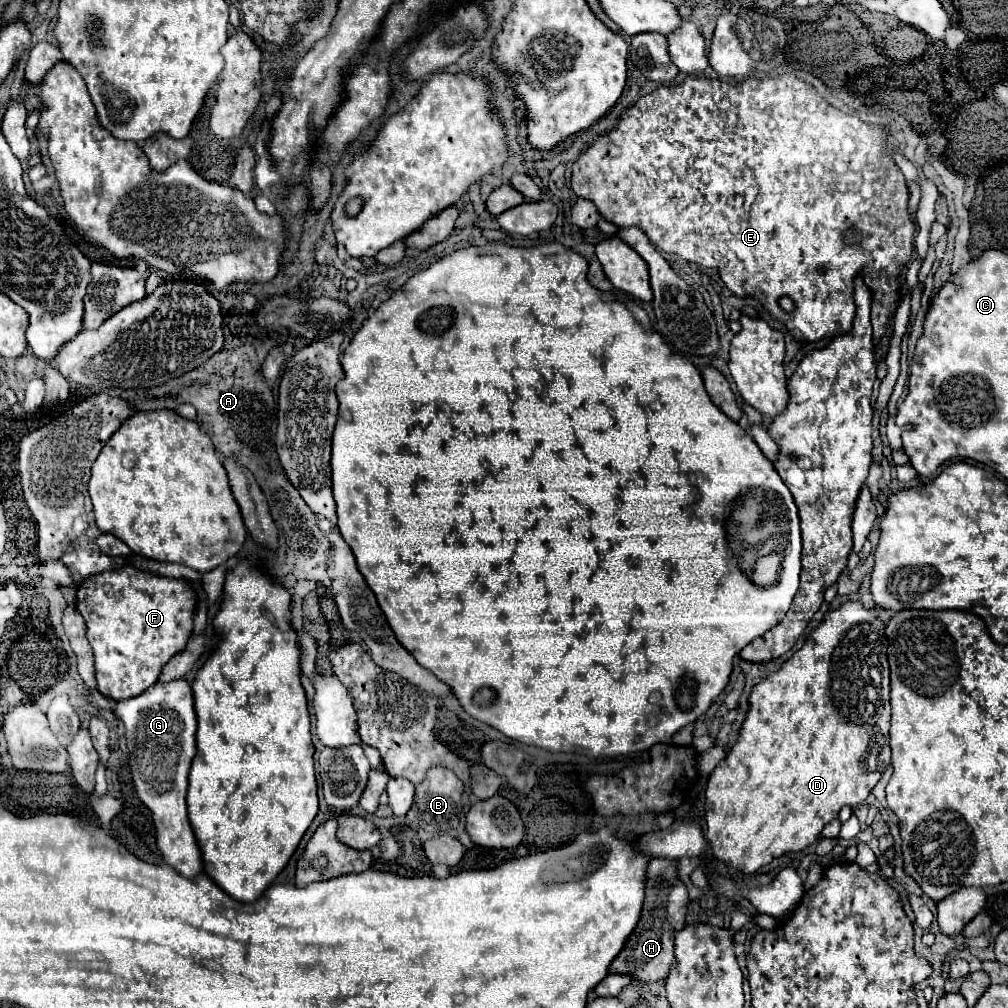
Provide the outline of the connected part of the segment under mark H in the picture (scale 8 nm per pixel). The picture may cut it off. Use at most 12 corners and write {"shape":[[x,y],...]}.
{"shape":[[676,860],[648,864],[642,920],[610,972],[644,982],[676,964],[688,890]]}

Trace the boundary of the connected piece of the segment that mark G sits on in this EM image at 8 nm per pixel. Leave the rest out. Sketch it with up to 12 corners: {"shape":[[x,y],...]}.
{"shape":[[190,682],[114,702],[164,862],[202,854],[186,812],[198,724]]}

